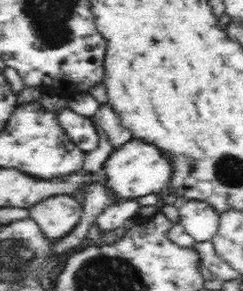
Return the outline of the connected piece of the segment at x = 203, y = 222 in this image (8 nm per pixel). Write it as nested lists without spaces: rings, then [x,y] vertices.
[[[197,199],[185,200],[185,204],[178,209],[178,218],[187,234],[197,242],[212,240],[220,223],[219,212]]]

